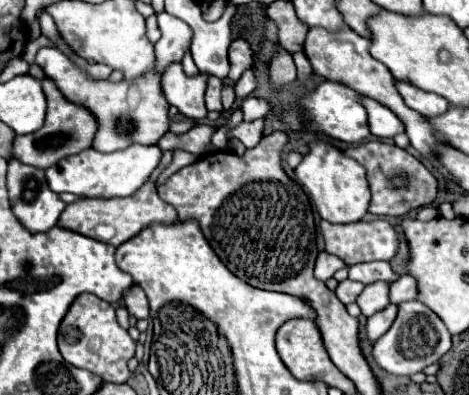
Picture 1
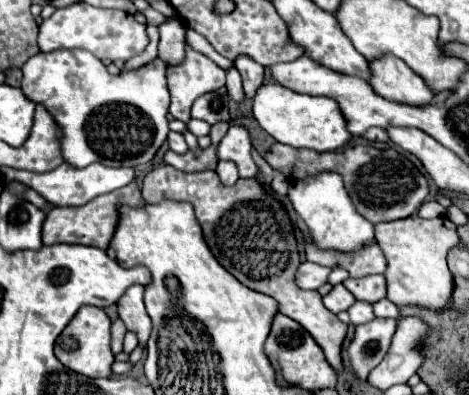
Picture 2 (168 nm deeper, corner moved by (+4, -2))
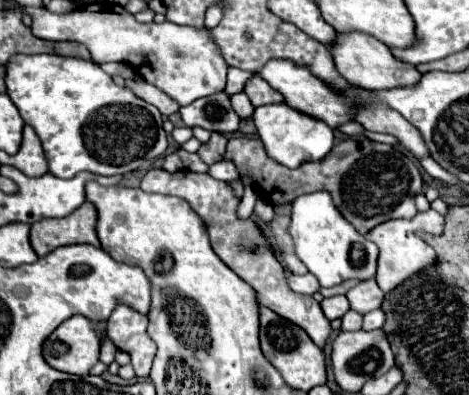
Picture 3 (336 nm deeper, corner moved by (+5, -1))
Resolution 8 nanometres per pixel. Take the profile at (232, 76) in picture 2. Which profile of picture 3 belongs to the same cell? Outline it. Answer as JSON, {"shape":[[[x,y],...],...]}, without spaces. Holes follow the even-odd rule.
{"shape":[[[243,91],[231,95],[231,105],[233,105],[233,109],[237,111],[237,115],[239,115],[241,119],[247,119],[249,115],[253,115],[253,109],[255,109]]]}

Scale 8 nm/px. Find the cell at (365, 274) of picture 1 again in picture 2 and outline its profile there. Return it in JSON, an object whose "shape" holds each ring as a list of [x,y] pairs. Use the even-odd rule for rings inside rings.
{"shape":[[[372,274],[358,280],[348,278],[344,282],[344,288],[348,288],[348,292],[352,292],[356,300],[368,304],[374,304],[386,296],[386,280],[382,274]]]}

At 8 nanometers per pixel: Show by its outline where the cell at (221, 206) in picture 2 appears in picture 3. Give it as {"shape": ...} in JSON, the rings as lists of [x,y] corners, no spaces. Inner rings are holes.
{"shape":[[[149,169],[141,181],[141,189],[147,193],[163,193],[185,199],[193,207],[193,211],[205,221],[213,251],[229,269],[233,269],[243,281],[247,281],[257,291],[259,305],[265,305],[277,315],[285,317],[287,321],[303,327],[315,345],[319,345],[321,349],[325,347],[333,329],[329,319],[321,311],[321,305],[311,295],[295,293],[287,285],[285,269],[275,257],[275,251],[269,239],[259,229],[259,225],[253,219],[237,217],[237,207],[241,199],[235,195],[231,183],[217,181],[209,173],[193,173],[189,169],[181,169],[177,173],[169,173],[165,169]]]}

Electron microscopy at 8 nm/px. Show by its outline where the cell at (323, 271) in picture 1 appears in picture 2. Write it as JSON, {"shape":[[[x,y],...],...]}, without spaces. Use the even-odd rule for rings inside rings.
{"shape":[[[302,262],[296,272],[296,284],[302,290],[318,290],[328,280],[328,274],[330,274],[330,268],[326,268],[326,266]]]}

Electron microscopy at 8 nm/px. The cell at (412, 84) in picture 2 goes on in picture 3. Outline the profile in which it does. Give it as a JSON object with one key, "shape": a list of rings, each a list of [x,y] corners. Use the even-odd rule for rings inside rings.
{"shape":[[[357,31],[351,35],[339,35],[339,39],[335,39],[335,47],[331,47],[331,55],[333,55],[335,67],[343,79],[347,79],[355,87],[369,89],[369,91],[411,87],[411,85],[417,85],[423,77],[415,69],[415,65],[399,61],[385,43],[379,43],[377,39],[371,39],[371,35],[363,35]]]}

